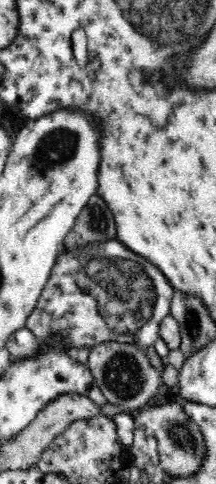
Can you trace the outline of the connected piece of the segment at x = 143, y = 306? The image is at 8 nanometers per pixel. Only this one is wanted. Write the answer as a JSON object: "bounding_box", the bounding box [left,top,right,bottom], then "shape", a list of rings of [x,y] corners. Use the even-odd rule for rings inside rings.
{"bounding_box":[25,240,175,354],"shape":[[[109,240],[105,244],[89,244],[77,254],[61,250],[59,260],[53,268],[53,276],[43,288],[43,294],[39,296],[35,310],[31,310],[31,314],[27,316],[25,326],[43,342],[51,334],[65,330],[69,338],[67,344],[73,354],[79,348],[95,348],[97,344],[107,342],[107,340],[125,342],[125,344],[133,342],[139,348],[147,350],[159,338],[161,322],[165,320],[165,316],[171,314],[173,298],[175,298],[175,286],[161,272],[161,268],[157,268],[143,256],[129,252],[121,242]]]}

